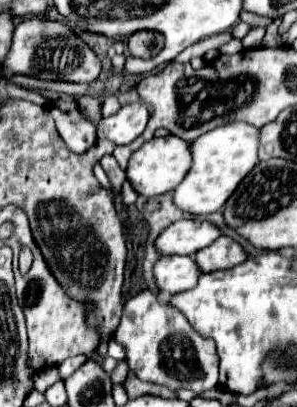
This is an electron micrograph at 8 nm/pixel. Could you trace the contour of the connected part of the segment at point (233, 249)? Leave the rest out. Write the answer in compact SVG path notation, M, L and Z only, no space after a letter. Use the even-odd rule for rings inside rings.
M227 235L219 237L209 247L197 251L195 255L195 261L203 273L217 271L217 269L229 269L229 267L243 263L245 259L247 259L245 249Z

